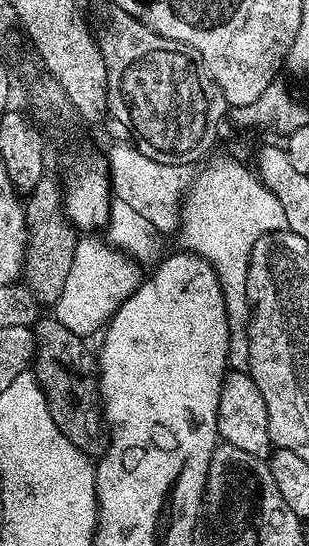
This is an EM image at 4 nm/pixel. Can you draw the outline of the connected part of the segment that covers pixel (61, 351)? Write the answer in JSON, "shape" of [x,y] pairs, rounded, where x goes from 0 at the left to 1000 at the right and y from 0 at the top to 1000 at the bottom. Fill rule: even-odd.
{"shape":[[[188,592],[110,597],[113,659],[107,681],[126,696],[126,718],[152,734],[152,753],[172,775],[197,782],[197,797],[252,824],[291,837],[320,837],[353,813],[340,795],[330,727],[320,716],[317,652],[288,639],[259,612]]]}

